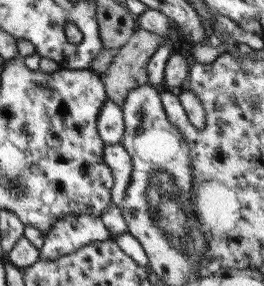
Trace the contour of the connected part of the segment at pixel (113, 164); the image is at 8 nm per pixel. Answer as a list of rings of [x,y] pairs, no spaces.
[[[119,142],[117,144],[105,145],[103,147],[103,160],[105,165],[113,174],[113,185],[111,185],[112,202],[122,208],[125,189],[131,181],[132,162],[126,148]]]

